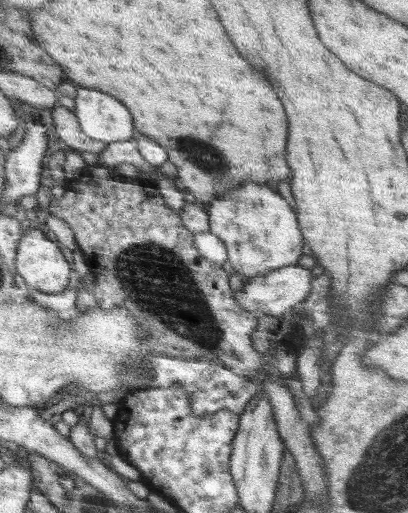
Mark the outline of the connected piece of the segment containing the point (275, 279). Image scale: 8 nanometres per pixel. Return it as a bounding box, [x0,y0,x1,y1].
[236,264,314,317]

